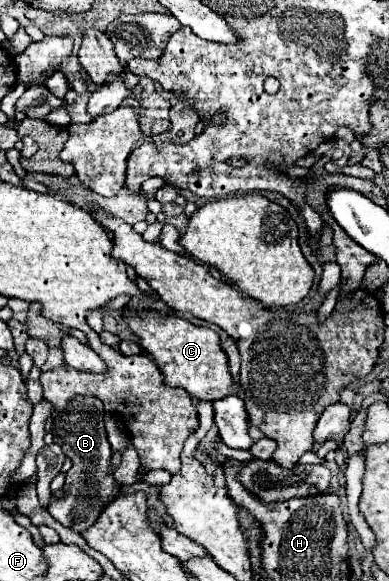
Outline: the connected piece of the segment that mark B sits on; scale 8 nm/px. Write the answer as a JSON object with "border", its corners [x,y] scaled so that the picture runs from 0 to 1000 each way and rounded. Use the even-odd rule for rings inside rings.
{"border":[[[231,683],[185,687],[165,701],[165,707],[139,714],[139,731],[129,745],[139,749],[139,762],[154,766],[165,783],[185,793],[185,804],[170,814],[170,831],[159,838],[165,852],[123,869],[123,883],[165,907],[195,917],[216,917],[257,890],[267,873],[308,852],[308,835],[293,828],[283,807],[288,773],[267,742],[262,697],[252,694],[252,687]]]}

